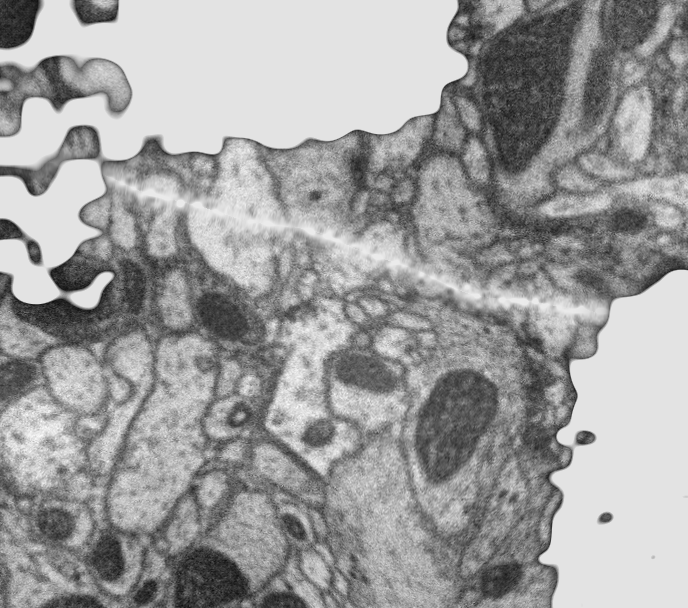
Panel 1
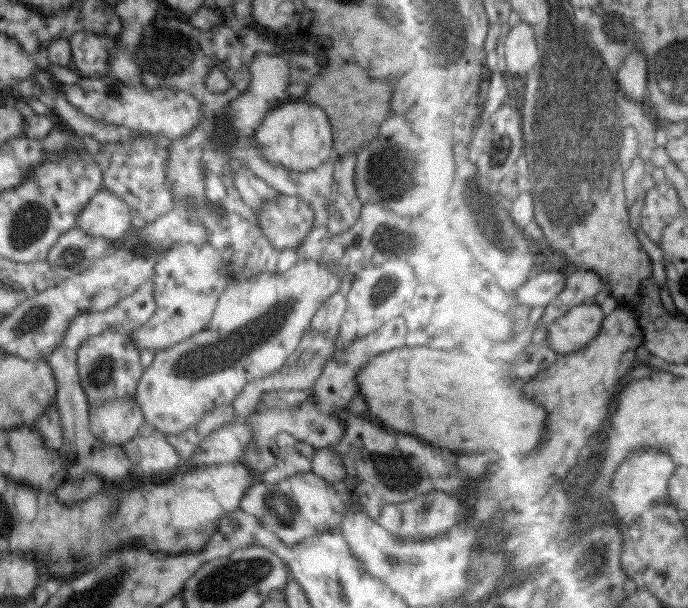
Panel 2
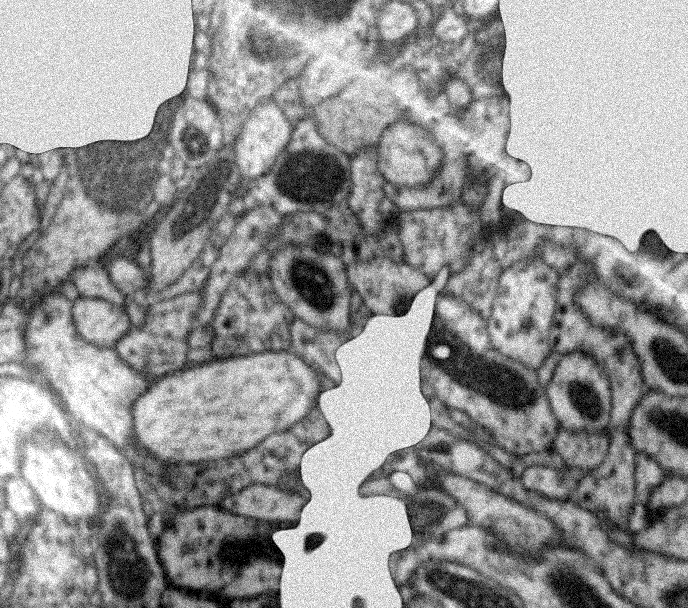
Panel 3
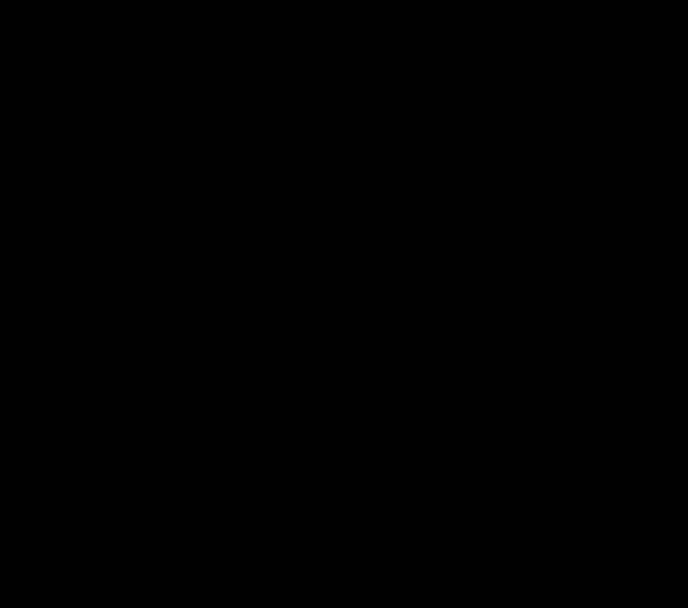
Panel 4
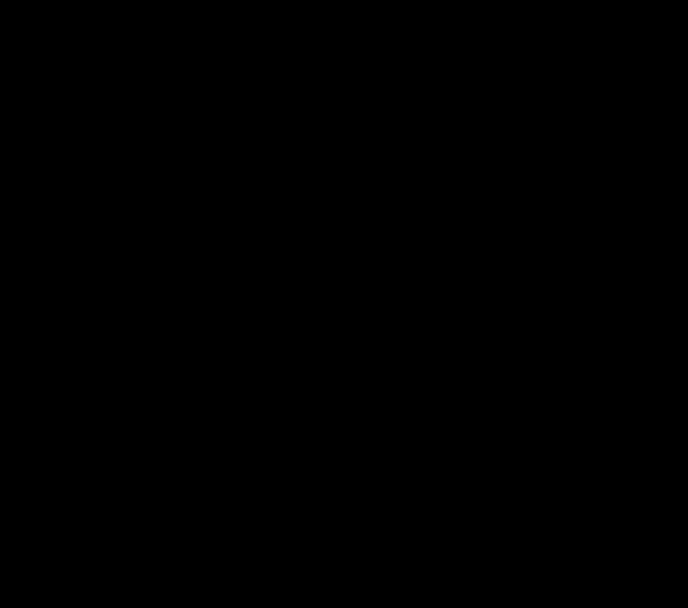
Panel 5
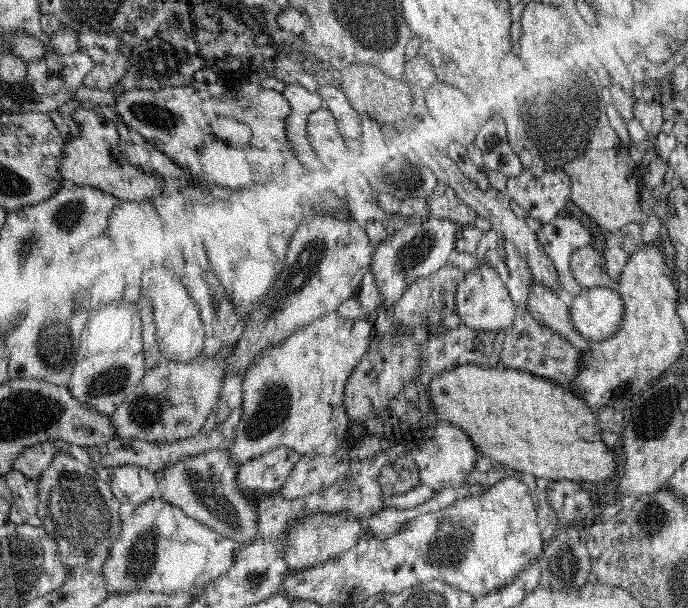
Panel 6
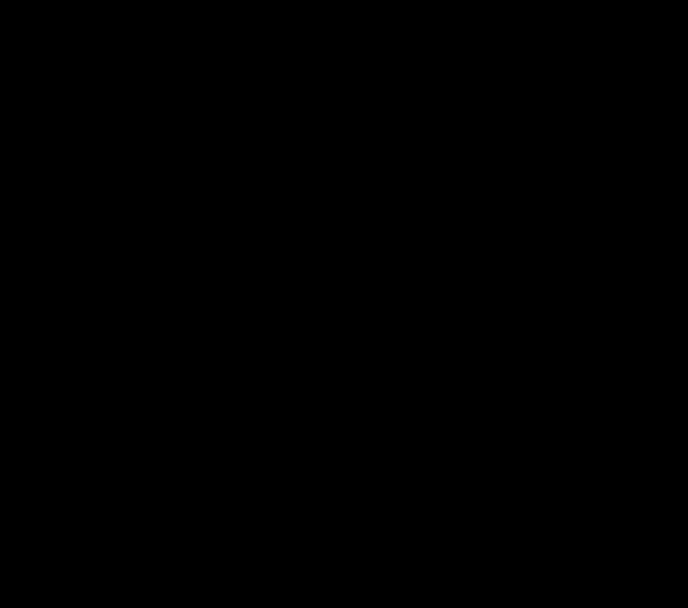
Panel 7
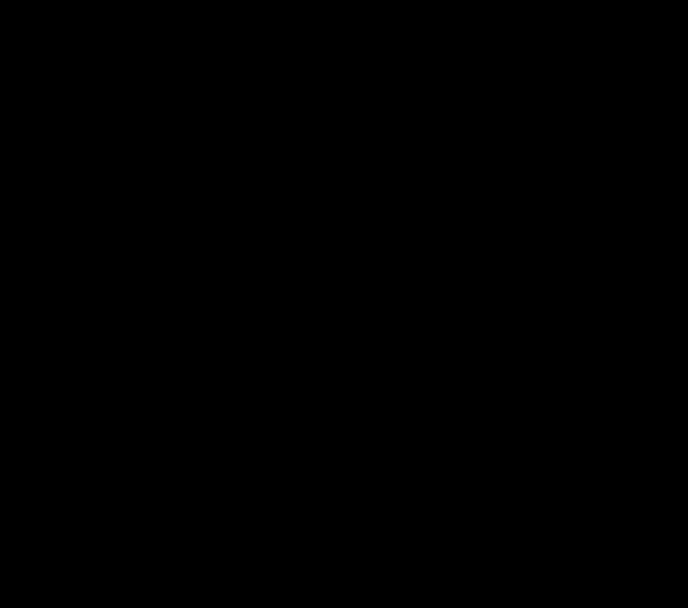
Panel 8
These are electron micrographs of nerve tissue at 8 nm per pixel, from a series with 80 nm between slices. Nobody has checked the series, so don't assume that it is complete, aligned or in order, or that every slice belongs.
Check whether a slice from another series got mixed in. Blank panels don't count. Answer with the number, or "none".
1

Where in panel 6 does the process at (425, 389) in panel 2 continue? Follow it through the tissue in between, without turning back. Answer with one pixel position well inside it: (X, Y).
(532, 426)

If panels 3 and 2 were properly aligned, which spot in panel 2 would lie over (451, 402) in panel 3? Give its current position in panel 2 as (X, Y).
(235, 388)

